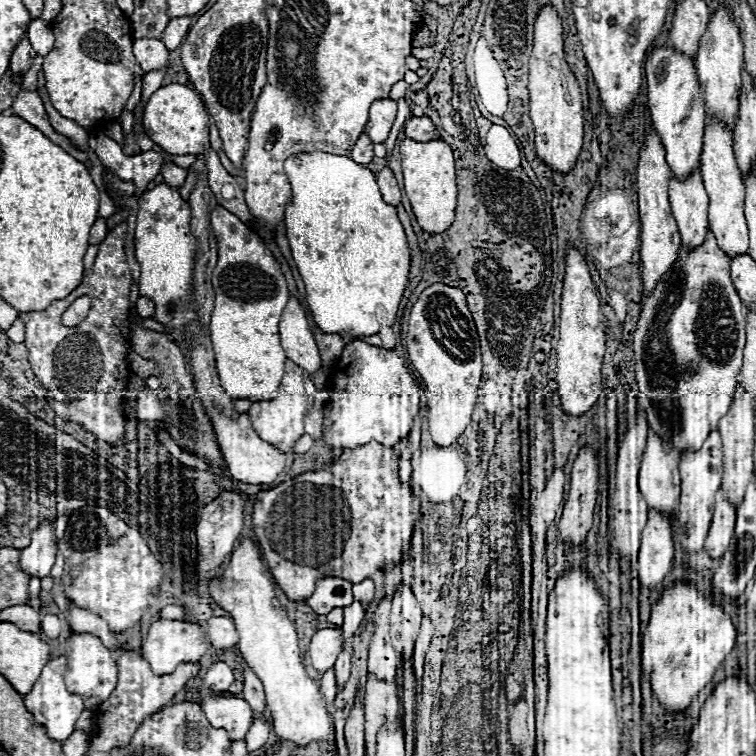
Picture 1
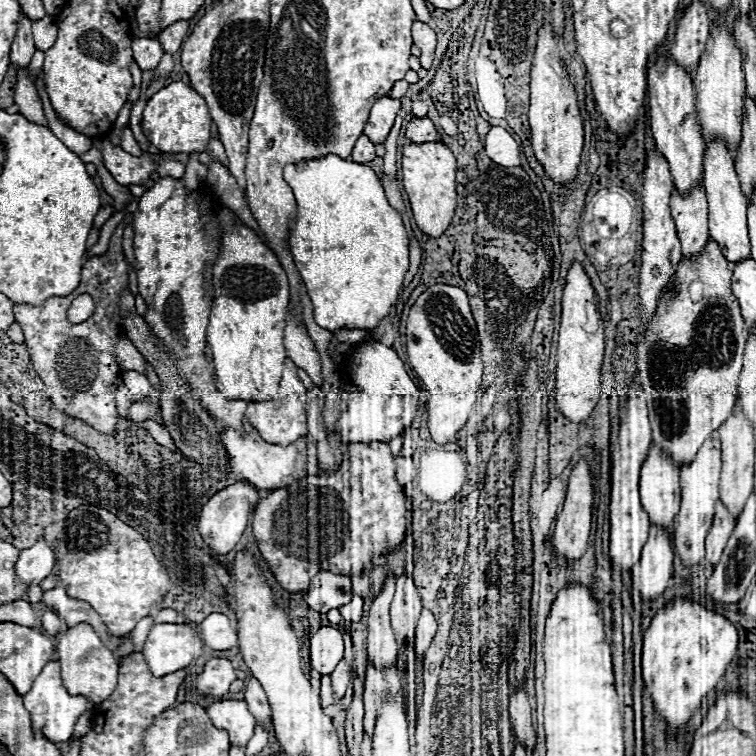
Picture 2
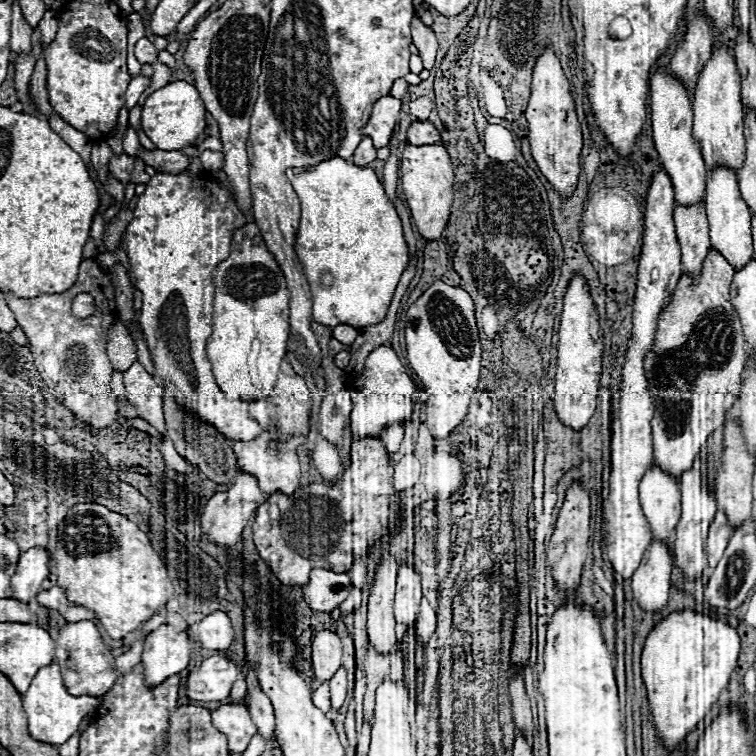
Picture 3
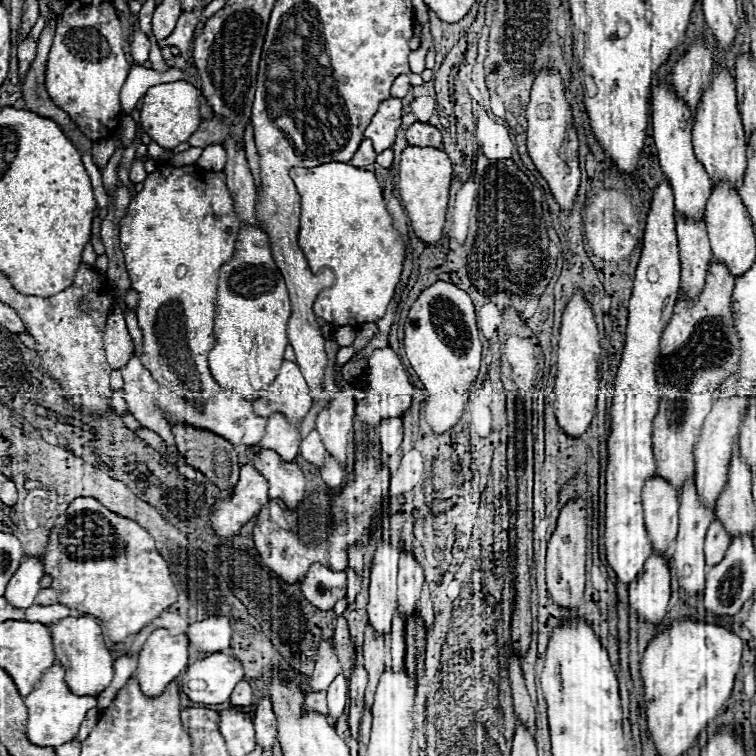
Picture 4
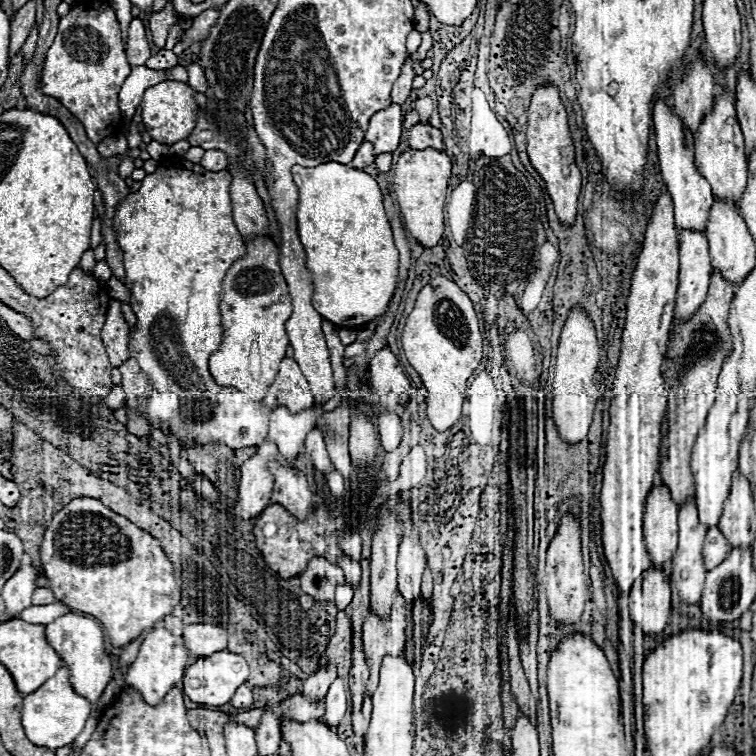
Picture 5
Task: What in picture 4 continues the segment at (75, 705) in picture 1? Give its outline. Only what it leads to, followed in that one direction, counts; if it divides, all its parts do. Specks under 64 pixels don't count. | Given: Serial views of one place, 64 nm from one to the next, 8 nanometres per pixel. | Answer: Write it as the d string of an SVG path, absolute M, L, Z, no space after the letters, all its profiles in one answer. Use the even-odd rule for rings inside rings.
M54 664L36 682L34 690L28 696L24 696L24 704L28 708L26 734L30 742L38 746L62 746L76 738L80 722L84 720L86 712L96 706L96 698L88 696L88 700L84 700L82 696L74 696L64 682L64 668L60 664Z

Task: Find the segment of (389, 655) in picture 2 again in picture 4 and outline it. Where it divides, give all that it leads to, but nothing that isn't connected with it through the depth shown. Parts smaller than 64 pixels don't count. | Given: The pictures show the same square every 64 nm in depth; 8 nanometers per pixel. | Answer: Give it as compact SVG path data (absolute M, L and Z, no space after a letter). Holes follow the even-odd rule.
M386 542L384 546L376 546L372 574L370 574L370 600L368 600L368 620L374 632L386 636L392 626L392 618L396 612L396 574L398 574L398 550Z

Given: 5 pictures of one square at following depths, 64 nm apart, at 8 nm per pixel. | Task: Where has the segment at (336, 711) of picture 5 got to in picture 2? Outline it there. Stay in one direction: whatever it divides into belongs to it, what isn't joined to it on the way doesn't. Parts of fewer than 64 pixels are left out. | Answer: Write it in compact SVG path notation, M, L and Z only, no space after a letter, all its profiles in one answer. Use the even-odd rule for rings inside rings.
M342 658L336 666L336 670L332 672L332 686L336 692L336 700L340 700L344 696L348 682L350 682L350 664L346 662L346 658Z

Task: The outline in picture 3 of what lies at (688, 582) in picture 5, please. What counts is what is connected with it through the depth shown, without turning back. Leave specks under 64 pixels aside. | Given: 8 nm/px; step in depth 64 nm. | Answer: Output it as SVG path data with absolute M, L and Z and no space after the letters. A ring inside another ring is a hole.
M698 456L694 460L692 470L686 470L680 476L680 488L682 488L682 516L676 526L676 542L674 542L674 558L678 568L688 580L694 580L702 574L702 568L706 566L706 554L704 554L704 542L708 536L708 526L714 520L716 514L716 494L712 488L708 488L706 482L706 460Z

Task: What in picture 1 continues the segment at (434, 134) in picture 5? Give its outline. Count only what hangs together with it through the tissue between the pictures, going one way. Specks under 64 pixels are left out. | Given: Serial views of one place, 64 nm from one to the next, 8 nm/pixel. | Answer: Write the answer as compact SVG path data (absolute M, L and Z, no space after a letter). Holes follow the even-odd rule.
M412 116L406 122L406 138L416 140L416 142L426 142L426 140L438 138L438 134L428 116Z

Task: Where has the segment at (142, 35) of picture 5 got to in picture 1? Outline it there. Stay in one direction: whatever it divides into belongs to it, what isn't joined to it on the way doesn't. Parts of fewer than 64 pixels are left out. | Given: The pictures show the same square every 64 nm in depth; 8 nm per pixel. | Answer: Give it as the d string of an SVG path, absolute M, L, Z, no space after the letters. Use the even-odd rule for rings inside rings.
M134 40L134 56L144 72L168 66L168 48L160 40Z

